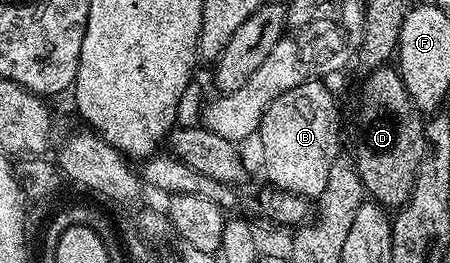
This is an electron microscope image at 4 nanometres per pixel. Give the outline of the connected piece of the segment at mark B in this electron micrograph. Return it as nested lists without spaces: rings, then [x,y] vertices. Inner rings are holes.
[[[323,81],[307,82],[282,93],[269,105],[257,132],[259,151],[263,154],[263,171],[267,174],[266,182],[280,191],[301,195],[308,201],[318,200],[325,191],[329,169],[332,168],[334,159],[341,154],[339,107],[325,84],[327,83]]]

